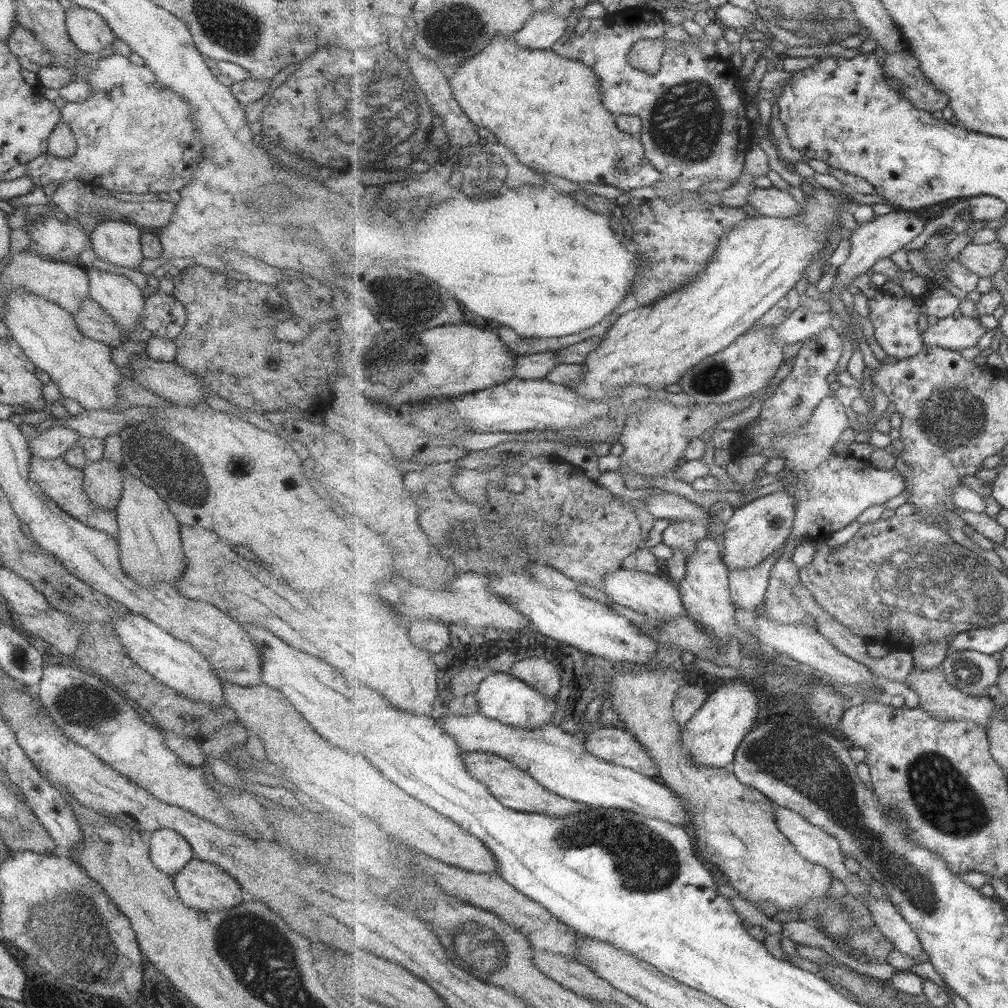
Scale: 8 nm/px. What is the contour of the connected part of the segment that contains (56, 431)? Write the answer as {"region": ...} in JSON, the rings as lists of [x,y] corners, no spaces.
{"region":[[[60,423],[54,424],[52,427],[44,426],[41,434],[33,435],[27,440],[28,451],[39,459],[61,457],[68,446],[82,441],[77,433],[61,426]]]}

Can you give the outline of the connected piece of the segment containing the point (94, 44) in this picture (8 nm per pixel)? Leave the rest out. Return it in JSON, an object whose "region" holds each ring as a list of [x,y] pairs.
{"region":[[[72,7],[65,11],[64,23],[68,37],[76,48],[90,56],[105,48],[111,49],[116,36],[103,17],[87,8]]]}

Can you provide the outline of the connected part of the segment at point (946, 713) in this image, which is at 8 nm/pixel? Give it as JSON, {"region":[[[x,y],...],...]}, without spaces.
{"region":[[[915,665],[909,674],[908,687],[919,696],[919,706],[938,719],[951,719],[955,721],[973,721],[983,725],[988,730],[990,722],[1003,711],[1007,711],[1005,702],[999,699],[991,699],[987,695],[975,696],[968,695],[959,690],[959,687],[951,686],[945,678],[943,666],[926,669],[925,667]]]}

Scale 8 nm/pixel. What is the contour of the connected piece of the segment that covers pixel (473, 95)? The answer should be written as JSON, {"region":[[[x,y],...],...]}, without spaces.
{"region":[[[513,35],[495,36],[489,46],[463,62],[450,78],[459,104],[477,127],[489,129],[499,143],[510,148],[521,164],[538,171],[563,176],[573,182],[615,186],[622,191],[654,186],[666,176],[650,162],[640,134],[623,132],[605,105],[602,78],[583,62],[556,54],[552,49],[529,50],[519,46]]]}

